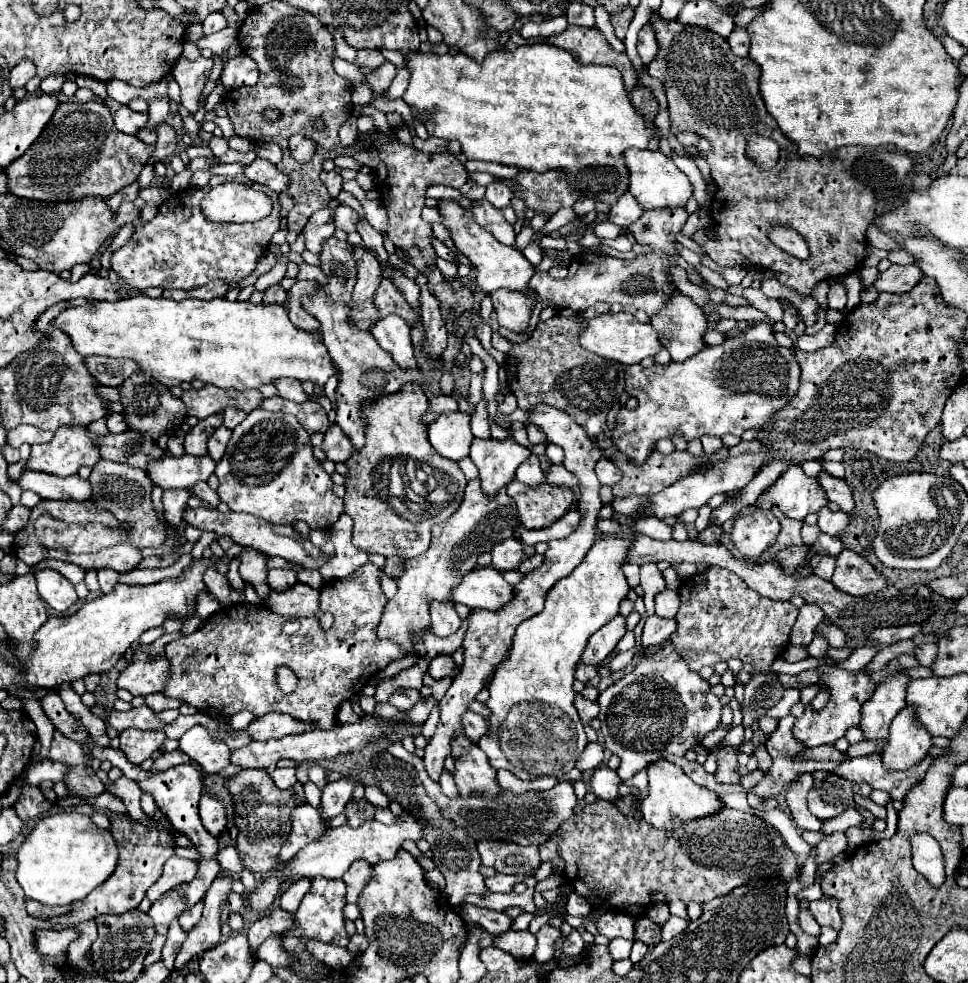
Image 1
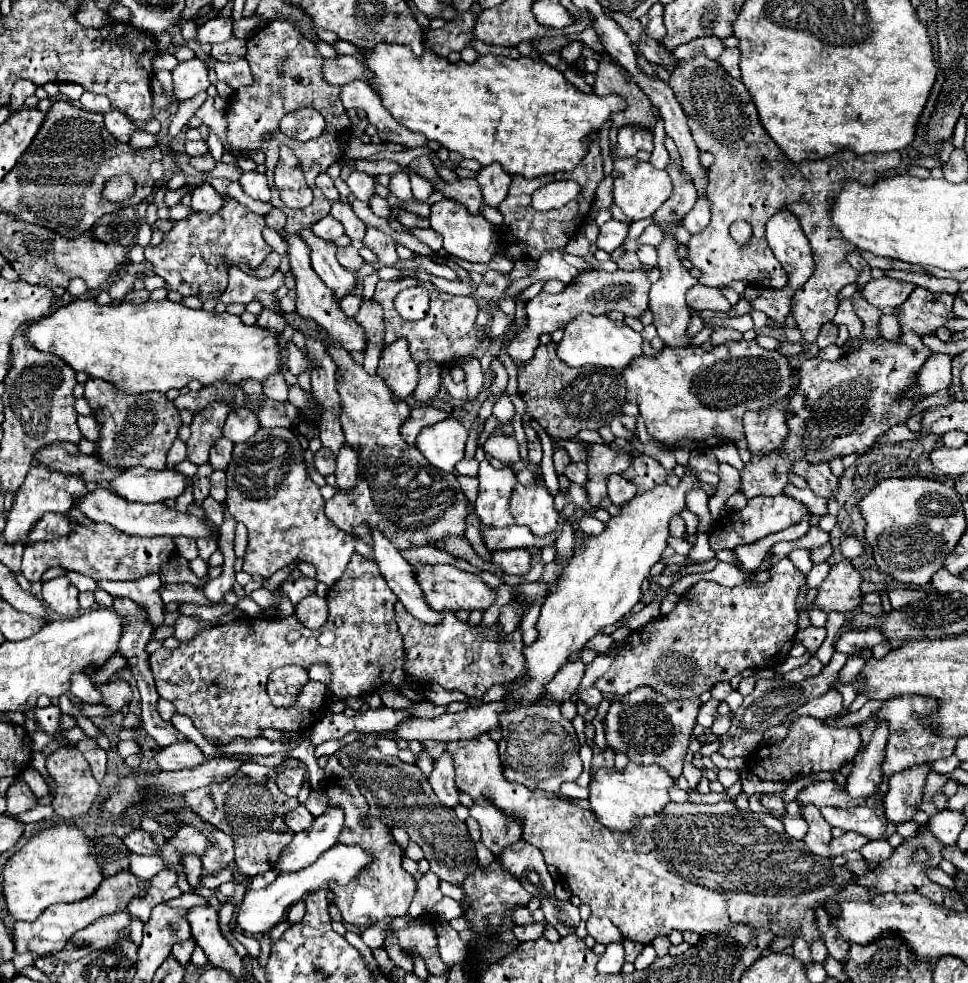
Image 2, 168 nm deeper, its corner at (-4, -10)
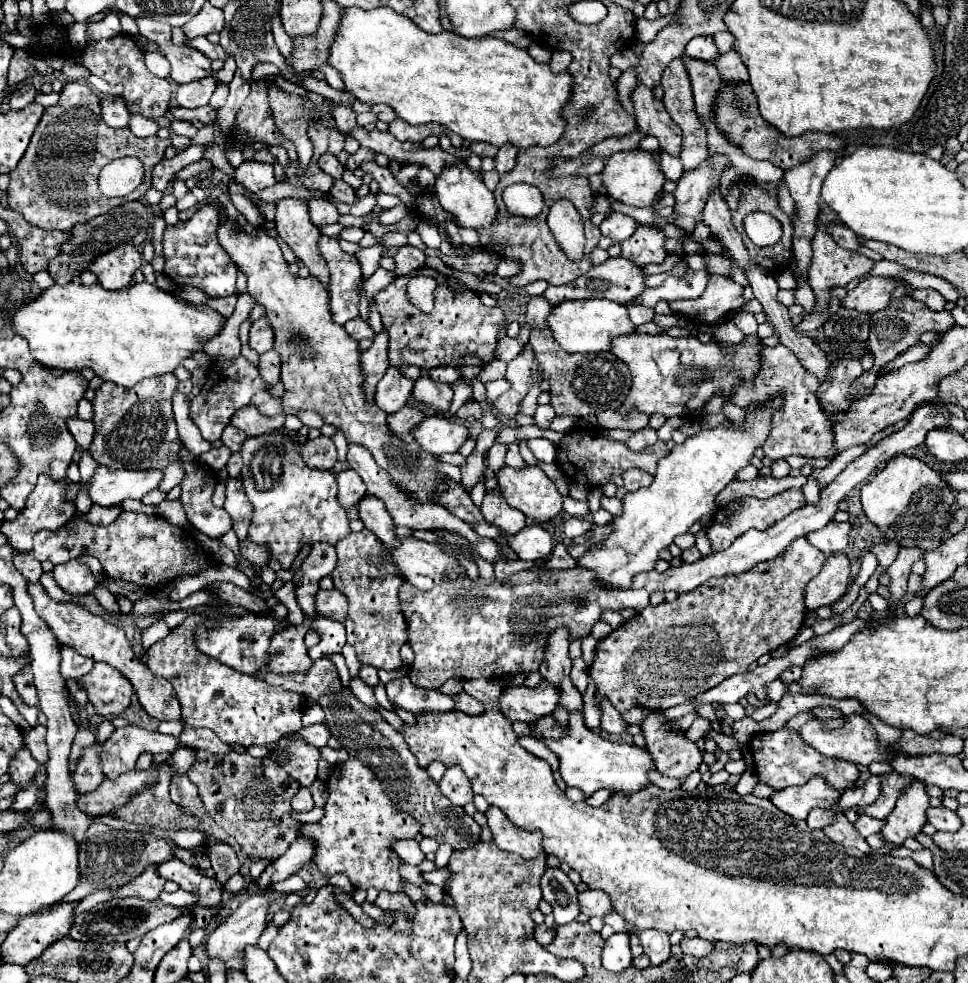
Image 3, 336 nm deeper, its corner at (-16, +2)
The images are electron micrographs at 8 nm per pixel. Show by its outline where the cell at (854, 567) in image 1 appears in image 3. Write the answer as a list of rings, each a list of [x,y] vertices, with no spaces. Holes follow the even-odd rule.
[[[830,555],[822,571],[806,587],[806,607],[814,611],[822,605],[832,605],[846,593],[848,581],[850,559],[846,555]]]

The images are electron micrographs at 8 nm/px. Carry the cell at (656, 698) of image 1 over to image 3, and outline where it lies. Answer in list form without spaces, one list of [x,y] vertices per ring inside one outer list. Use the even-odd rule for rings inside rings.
[[[648,707],[644,709],[648,711],[648,715],[640,723],[640,729],[646,739],[646,749],[652,753],[652,757],[656,757],[656,765],[660,773],[664,773],[666,777],[684,777],[696,771],[698,765],[702,763],[702,751],[696,747],[696,743],[688,739],[684,731],[674,731],[672,721],[662,715],[664,713],[662,709],[648,709]]]

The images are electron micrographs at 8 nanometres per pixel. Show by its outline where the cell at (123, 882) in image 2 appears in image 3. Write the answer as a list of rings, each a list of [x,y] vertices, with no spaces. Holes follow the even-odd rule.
[[[78,901],[74,903],[56,903],[56,905],[48,905],[48,907],[42,907],[34,913],[28,913],[28,915],[22,915],[16,923],[16,927],[8,933],[6,941],[2,943],[2,959],[6,963],[18,963],[18,965],[28,965],[30,961],[34,961],[36,957],[42,955],[42,951],[56,943],[58,939],[66,937],[70,933],[70,927],[74,923],[74,911],[78,907]]]

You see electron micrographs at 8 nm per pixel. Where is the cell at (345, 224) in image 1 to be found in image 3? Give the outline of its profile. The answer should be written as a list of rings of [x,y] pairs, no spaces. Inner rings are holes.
[[[324,199],[308,201],[308,211],[310,211],[310,219],[316,227],[338,223],[338,219],[340,219],[340,213],[336,211],[336,207]]]

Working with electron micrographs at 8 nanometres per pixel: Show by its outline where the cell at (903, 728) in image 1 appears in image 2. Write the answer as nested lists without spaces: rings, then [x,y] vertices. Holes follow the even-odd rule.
[[[916,765],[912,769],[888,777],[888,793],[884,797],[884,807],[886,819],[892,825],[912,821],[924,793],[928,771],[930,771],[928,765]]]

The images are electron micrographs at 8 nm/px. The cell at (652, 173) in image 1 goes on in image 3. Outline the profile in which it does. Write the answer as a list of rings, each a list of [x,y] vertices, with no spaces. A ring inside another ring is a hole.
[[[644,149],[614,153],[606,161],[602,173],[604,173],[604,185],[606,185],[608,195],[634,207],[650,207],[666,183],[666,175],[662,167],[654,161],[654,155]]]

